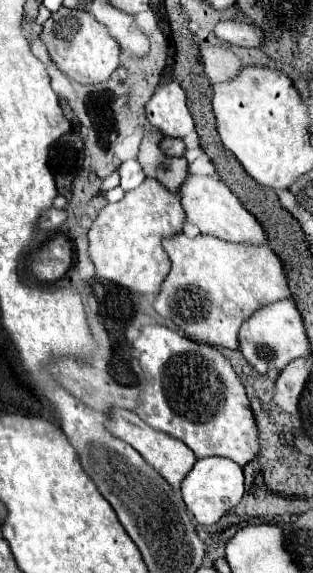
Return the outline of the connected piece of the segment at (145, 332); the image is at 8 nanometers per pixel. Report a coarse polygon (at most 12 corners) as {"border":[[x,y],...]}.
{"border":[[164,325],[134,347],[136,415],[240,467],[258,427],[232,363]]}

